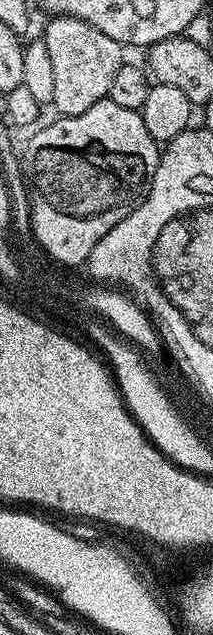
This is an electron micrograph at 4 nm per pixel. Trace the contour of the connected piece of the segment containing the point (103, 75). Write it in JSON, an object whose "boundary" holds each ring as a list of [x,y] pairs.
{"boundary":[[[53,16],[45,26],[43,40],[51,55],[51,69],[55,76],[55,96],[52,105],[57,106],[57,114],[70,118],[79,116],[99,100],[108,98],[111,80],[123,64],[123,47],[111,36],[103,36],[99,28],[78,18]]]}

